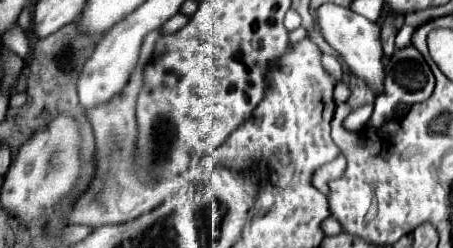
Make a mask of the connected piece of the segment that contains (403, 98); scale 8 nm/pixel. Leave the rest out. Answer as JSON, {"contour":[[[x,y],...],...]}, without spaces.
{"contour":[[[406,46],[402,50],[396,50],[390,58],[390,62],[386,64],[386,80],[384,80],[384,90],[382,94],[376,98],[374,104],[374,114],[370,118],[370,122],[374,126],[384,124],[386,120],[392,118],[396,104],[416,104],[416,102],[424,102],[432,96],[434,90],[434,74],[430,70],[430,66],[426,64],[426,60],[422,58],[422,54],[414,48],[414,46]]]}

